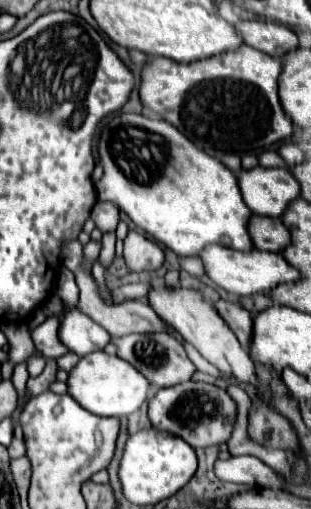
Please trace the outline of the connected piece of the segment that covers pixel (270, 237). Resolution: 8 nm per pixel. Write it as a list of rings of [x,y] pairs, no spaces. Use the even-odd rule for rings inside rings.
[[[255,214],[249,220],[249,234],[251,234],[253,246],[265,252],[281,254],[291,244],[291,234],[285,228],[281,218],[273,220],[273,218]]]

